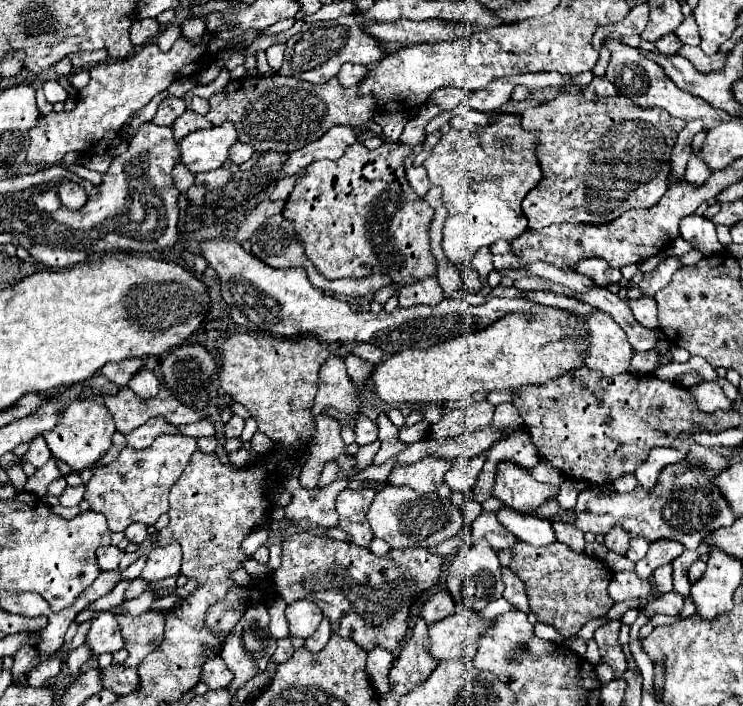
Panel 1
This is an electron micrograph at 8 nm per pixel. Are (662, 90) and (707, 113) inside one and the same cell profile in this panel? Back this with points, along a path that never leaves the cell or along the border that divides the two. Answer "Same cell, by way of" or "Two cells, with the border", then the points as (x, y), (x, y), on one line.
Same cell, by way of (681, 110)

